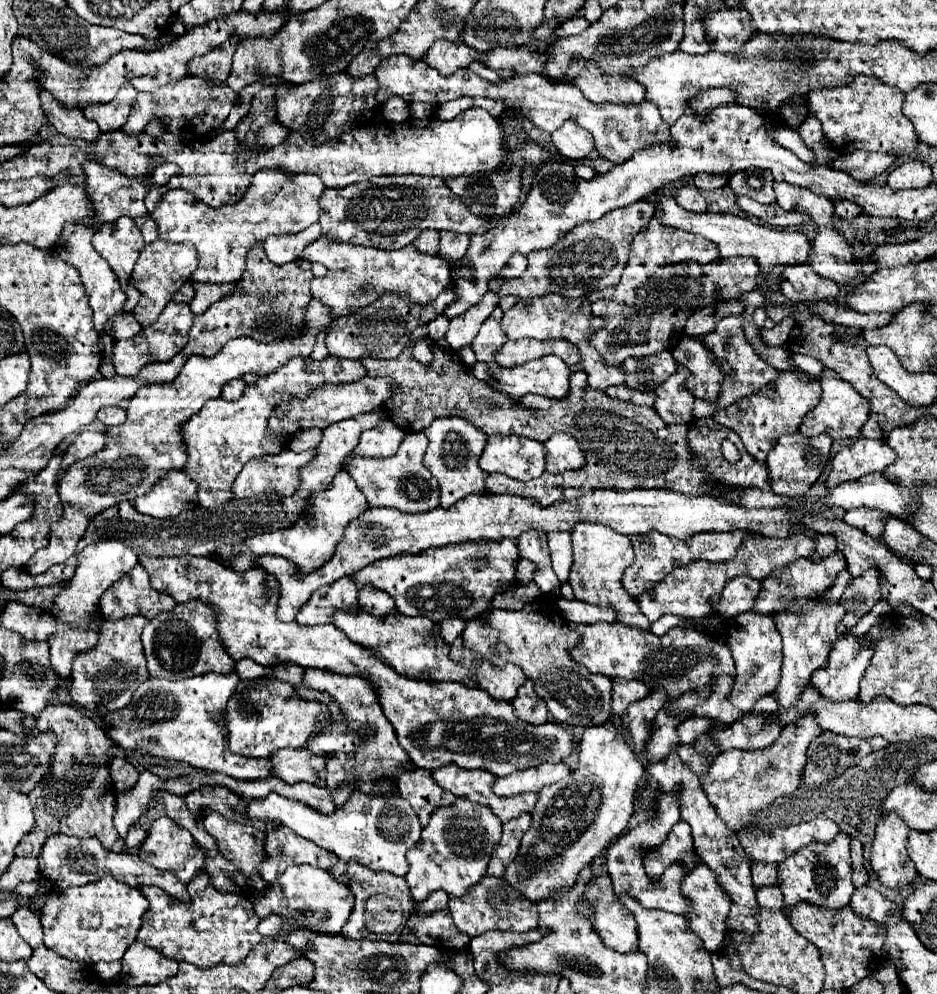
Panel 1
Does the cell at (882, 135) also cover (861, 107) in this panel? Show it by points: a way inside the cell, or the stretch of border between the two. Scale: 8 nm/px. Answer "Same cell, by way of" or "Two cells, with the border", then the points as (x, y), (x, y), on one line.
Same cell, by way of (874, 118)

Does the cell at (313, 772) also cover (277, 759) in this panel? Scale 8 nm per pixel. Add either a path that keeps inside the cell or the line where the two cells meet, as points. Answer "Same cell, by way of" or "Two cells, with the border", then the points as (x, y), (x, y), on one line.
Same cell, by way of (305, 769)

